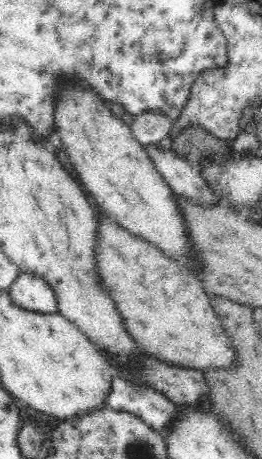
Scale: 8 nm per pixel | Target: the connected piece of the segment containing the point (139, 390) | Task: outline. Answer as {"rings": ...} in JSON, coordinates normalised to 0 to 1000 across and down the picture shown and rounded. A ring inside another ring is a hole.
{"rings":[[[439,813],[427,843],[401,865],[401,887],[450,898],[492,898],[626,943],[676,900],[676,885],[615,854],[553,837],[500,837]]]}

